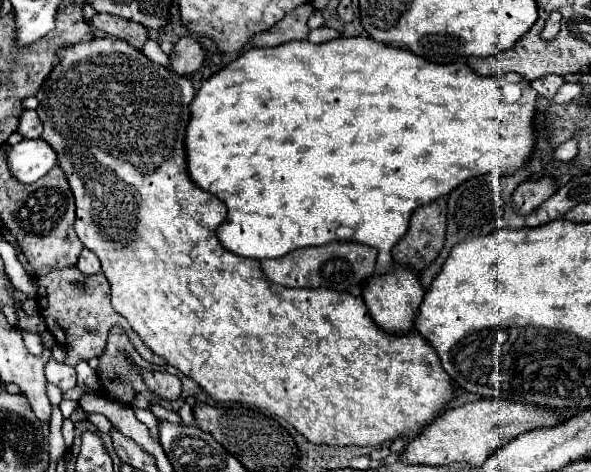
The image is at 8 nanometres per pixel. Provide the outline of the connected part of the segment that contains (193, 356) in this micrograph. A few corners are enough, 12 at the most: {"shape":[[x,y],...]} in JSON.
{"shape":[[61,46],[41,138],[113,308],[313,444],[453,398],[415,330],[269,282],[187,172],[187,76]]}

